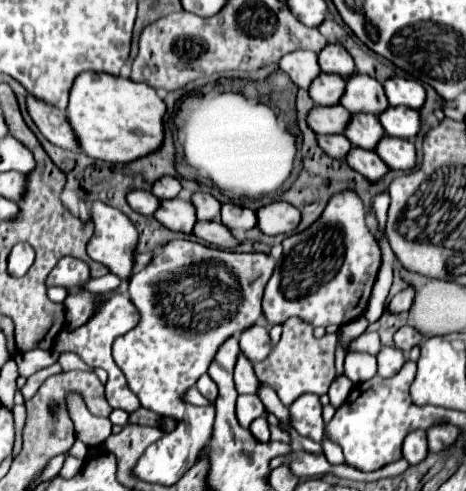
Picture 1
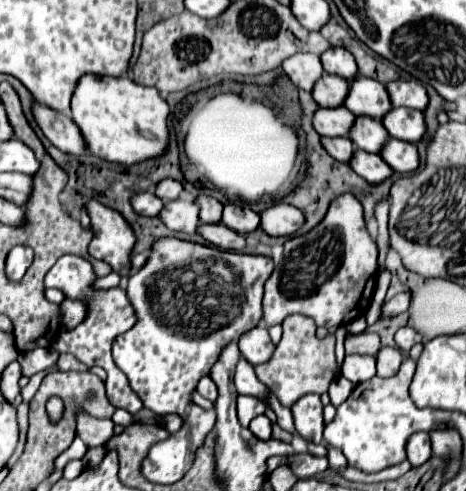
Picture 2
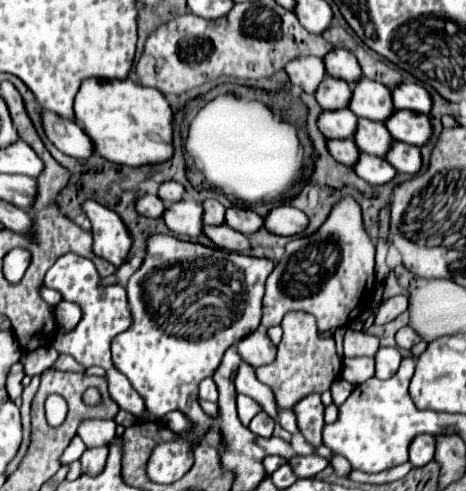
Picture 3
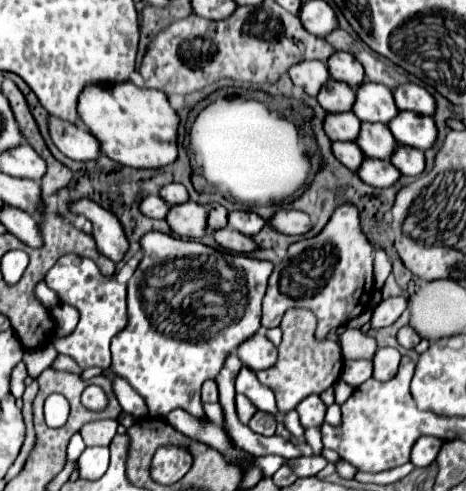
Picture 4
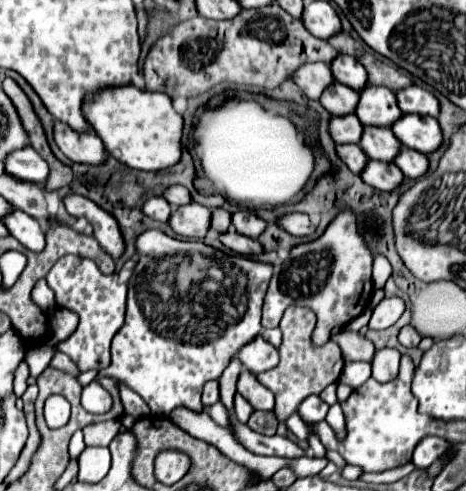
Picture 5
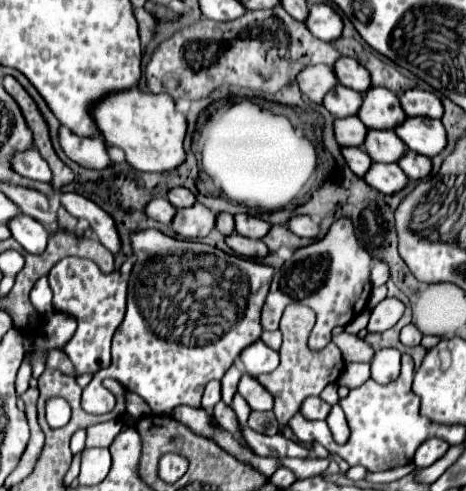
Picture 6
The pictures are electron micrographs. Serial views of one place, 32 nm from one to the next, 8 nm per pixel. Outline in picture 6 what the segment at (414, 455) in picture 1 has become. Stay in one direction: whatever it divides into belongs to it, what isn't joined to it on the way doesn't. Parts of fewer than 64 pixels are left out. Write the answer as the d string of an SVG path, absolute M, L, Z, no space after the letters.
M428 438L424 440L418 450L416 450L416 456L414 456L414 464L416 468L428 468L432 466L438 458L442 458L446 454L446 450L450 448L450 444L442 438Z

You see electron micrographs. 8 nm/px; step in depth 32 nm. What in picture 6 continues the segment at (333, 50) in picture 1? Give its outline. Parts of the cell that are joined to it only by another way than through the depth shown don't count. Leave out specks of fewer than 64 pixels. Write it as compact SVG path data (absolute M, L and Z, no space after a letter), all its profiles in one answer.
M348 56L338 58L334 64L334 74L340 84L344 84L356 92L366 92L366 88L370 88L368 70L362 64L358 64L358 60L354 60L354 58L348 58Z

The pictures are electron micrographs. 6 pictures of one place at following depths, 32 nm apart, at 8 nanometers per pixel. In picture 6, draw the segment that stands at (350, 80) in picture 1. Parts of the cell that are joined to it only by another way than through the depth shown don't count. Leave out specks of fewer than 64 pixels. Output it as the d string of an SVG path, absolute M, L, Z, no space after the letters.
M368 88L362 94L362 106L358 118L366 124L366 128L394 128L404 120L404 110L400 108L400 100L388 88Z

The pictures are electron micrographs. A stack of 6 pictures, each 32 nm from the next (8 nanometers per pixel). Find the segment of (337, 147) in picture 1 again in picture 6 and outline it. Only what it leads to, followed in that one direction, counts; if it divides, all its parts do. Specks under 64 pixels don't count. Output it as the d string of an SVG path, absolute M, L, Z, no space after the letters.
M340 148L346 164L350 166L350 170L356 174L356 176L364 176L364 172L368 172L368 164L372 164L372 160L366 156L364 148Z

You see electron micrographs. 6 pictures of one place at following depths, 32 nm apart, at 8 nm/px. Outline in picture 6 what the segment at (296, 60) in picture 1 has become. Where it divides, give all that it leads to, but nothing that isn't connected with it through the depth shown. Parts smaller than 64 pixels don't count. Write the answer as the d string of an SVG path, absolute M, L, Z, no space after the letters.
M314 64L300 70L300 74L296 76L296 84L300 86L300 92L308 96L308 100L320 104L324 98L324 92L328 92L328 88L334 88L338 80L332 68L328 68L326 64Z

